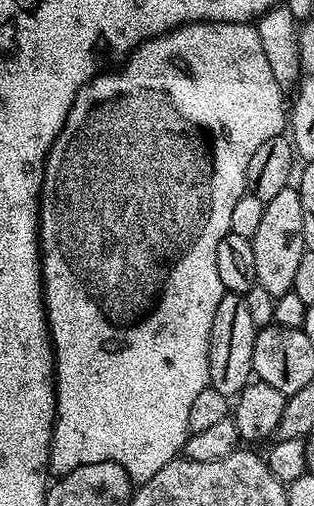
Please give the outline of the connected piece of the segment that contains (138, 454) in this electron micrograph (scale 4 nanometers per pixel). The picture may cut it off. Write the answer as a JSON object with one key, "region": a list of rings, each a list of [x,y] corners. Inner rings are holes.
{"region":[[[253,22],[249,23],[185,23],[177,27],[175,31],[168,31],[164,35],[158,35],[154,39],[145,39],[143,43],[135,47],[124,62],[117,69],[107,70],[98,75],[91,83],[78,90],[78,96],[74,99],[72,109],[62,126],[62,132],[56,137],[52,149],[46,158],[44,169],[44,181],[42,182],[42,198],[38,205],[38,242],[40,244],[40,258],[42,261],[42,297],[46,300],[46,324],[50,326],[50,343],[54,346],[54,402],[56,414],[54,417],[54,436],[50,442],[50,470],[55,476],[61,477],[72,473],[72,469],[80,469],[80,465],[96,465],[100,461],[113,461],[118,463],[129,473],[135,484],[147,483],[164,465],[168,465],[173,459],[183,454],[186,437],[190,434],[188,429],[188,413],[192,410],[192,401],[196,401],[198,394],[210,386],[210,334],[212,333],[212,317],[216,317],[216,305],[220,305],[224,294],[220,273],[216,273],[216,245],[225,235],[230,234],[230,222],[232,221],[232,209],[236,201],[246,194],[246,174],[248,173],[248,161],[252,161],[252,153],[264,145],[272,137],[283,134],[288,127],[288,107],[282,104],[284,88],[276,85],[276,77],[272,77],[272,69],[268,66],[268,57],[264,57],[264,45],[260,45],[260,33]]]}

